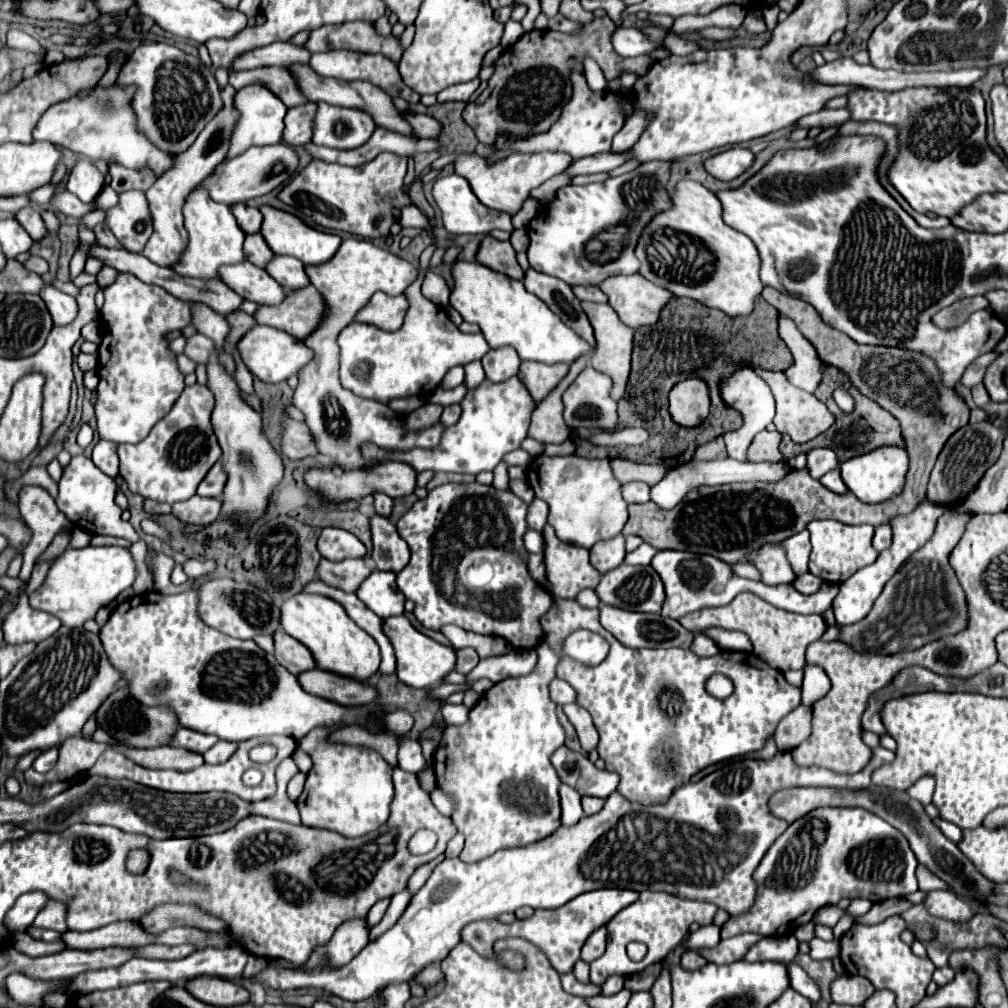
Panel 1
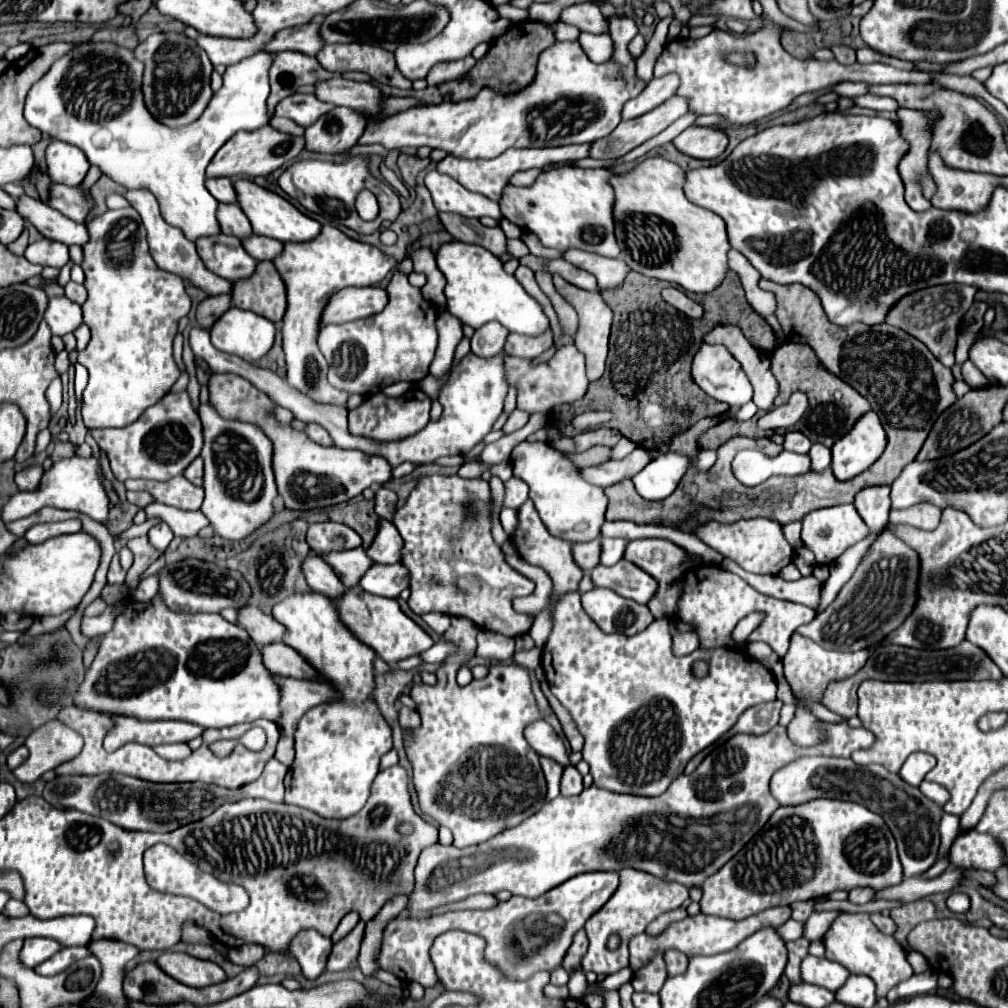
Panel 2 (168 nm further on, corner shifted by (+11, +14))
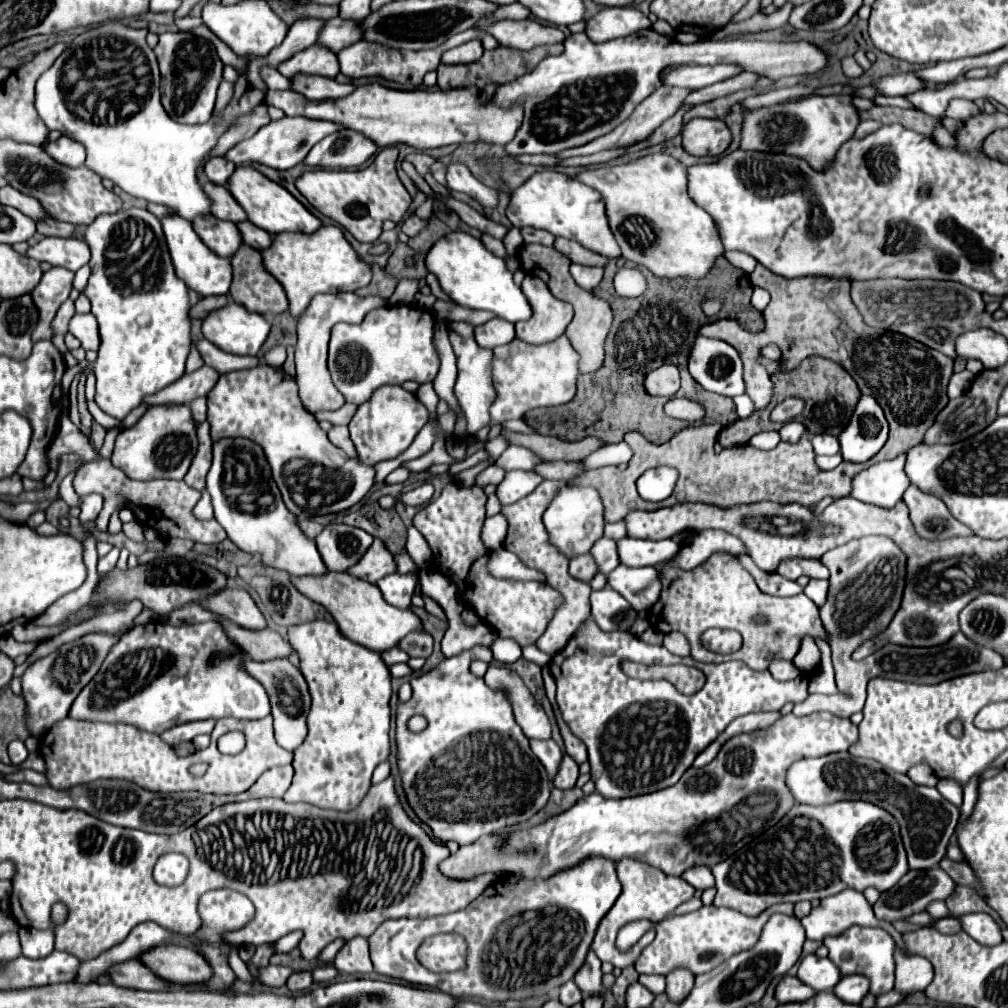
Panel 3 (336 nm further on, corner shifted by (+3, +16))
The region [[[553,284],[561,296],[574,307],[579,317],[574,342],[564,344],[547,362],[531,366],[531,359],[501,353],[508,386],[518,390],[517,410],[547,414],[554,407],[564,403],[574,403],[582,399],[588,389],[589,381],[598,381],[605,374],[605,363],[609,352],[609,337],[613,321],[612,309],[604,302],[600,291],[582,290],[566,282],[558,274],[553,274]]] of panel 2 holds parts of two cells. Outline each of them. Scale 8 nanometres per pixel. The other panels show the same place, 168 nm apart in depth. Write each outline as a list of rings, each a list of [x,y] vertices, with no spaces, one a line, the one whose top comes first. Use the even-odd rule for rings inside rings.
[[[553,274],[553,284],[561,296],[574,307],[579,317],[577,331],[575,331],[574,346],[585,357],[586,377],[589,381],[598,381],[605,374],[605,363],[609,352],[609,337],[613,321],[612,309],[604,302],[600,291],[590,292],[582,290],[566,282],[558,274]]]
[[[564,344],[547,362],[531,366],[531,359],[511,356],[501,353],[508,386],[518,390],[517,410],[547,414],[554,407],[564,403],[574,403],[582,399],[588,389],[589,380],[586,377],[585,357],[574,344]]]

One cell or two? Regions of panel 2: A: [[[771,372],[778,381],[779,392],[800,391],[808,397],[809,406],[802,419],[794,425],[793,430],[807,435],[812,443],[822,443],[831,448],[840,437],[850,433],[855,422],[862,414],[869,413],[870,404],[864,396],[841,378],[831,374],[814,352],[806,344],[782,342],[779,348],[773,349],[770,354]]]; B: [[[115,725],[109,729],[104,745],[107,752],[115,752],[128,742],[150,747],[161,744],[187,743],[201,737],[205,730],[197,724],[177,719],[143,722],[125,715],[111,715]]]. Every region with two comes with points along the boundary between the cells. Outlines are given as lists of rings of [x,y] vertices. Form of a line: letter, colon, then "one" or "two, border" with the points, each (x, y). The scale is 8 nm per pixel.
A: one
B: one

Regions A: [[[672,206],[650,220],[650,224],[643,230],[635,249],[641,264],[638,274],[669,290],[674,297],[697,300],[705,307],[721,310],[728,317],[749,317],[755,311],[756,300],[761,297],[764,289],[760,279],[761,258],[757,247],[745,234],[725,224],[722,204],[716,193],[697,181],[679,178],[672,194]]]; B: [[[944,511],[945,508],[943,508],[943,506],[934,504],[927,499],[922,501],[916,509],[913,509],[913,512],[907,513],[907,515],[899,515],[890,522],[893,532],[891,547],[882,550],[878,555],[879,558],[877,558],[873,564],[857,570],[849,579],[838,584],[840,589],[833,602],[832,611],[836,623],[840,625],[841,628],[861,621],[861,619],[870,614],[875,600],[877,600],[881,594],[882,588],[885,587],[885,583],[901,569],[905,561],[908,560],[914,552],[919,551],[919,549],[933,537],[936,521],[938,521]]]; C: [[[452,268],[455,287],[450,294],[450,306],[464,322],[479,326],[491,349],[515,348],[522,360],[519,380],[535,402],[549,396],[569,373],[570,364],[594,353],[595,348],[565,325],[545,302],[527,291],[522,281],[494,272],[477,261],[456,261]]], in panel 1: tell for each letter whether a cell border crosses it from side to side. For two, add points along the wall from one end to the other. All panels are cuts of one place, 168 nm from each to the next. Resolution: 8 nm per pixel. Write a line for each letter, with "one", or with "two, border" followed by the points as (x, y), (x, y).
A: one
B: one
C: two, border (522, 361), (531, 360), (549, 364), (564, 362), (569, 365)

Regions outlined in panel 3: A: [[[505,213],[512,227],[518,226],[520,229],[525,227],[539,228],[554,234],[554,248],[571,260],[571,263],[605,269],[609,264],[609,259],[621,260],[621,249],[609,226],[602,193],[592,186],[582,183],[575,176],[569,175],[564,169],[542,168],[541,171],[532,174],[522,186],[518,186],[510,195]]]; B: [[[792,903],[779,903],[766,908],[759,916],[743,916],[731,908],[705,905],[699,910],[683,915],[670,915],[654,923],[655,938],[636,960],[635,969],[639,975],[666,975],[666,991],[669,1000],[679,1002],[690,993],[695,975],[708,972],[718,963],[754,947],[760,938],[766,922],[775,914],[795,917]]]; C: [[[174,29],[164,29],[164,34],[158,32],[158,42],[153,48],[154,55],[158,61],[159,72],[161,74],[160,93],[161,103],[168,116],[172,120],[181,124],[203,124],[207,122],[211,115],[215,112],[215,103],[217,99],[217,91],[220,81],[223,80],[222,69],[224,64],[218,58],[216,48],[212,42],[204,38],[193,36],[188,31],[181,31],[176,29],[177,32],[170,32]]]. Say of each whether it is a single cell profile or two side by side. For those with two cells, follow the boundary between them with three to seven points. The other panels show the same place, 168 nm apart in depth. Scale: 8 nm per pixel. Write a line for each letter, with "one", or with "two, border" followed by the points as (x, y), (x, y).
A: two, border (555, 237), (561, 236), (574, 239), (608, 259)
B: two, border (668, 975), (674, 967), (678, 966), (689, 969), (694, 975)
C: one

